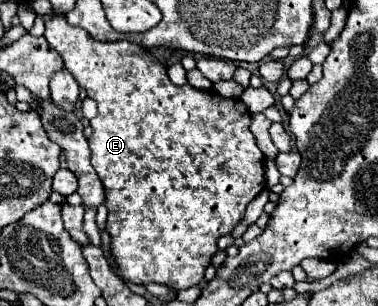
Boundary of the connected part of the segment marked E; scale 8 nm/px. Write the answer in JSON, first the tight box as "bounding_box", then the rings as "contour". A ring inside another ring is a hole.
{"bounding_box":[45,16,265,290],"contour":[[[53,16],[47,24],[45,24],[45,38],[49,42],[51,48],[55,48],[65,66],[69,68],[69,72],[75,76],[75,80],[79,82],[81,88],[87,90],[87,96],[93,98],[97,102],[97,116],[91,120],[91,128],[93,134],[89,138],[89,148],[91,148],[91,164],[97,170],[97,176],[101,178],[103,186],[105,186],[105,204],[109,208],[109,216],[107,216],[107,232],[111,234],[111,252],[115,256],[115,260],[121,266],[123,276],[129,282],[135,284],[163,284],[169,286],[173,290],[183,290],[183,288],[191,288],[195,284],[203,282],[203,274],[207,264],[211,262],[213,254],[217,252],[217,238],[223,234],[231,234],[235,224],[243,218],[247,204],[265,188],[265,170],[263,170],[263,162],[265,156],[261,154],[261,150],[255,144],[255,138],[249,130],[249,122],[251,122],[251,114],[247,110],[247,106],[237,100],[237,98],[223,98],[219,96],[215,90],[195,90],[189,84],[185,86],[175,86],[169,76],[167,76],[167,68],[143,46],[129,42],[129,40],[117,40],[117,42],[99,42],[93,40],[83,28],[73,28],[65,22],[65,16]]]}

